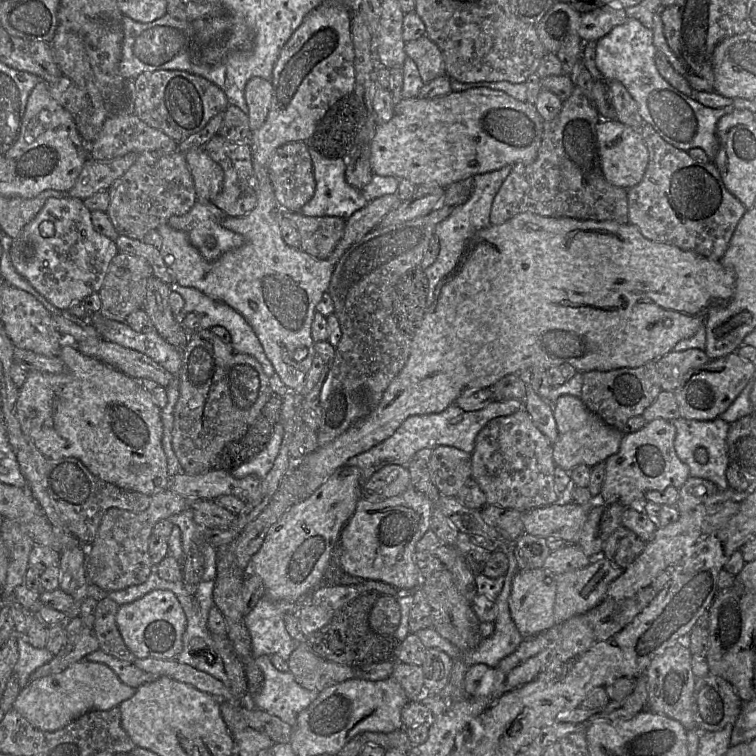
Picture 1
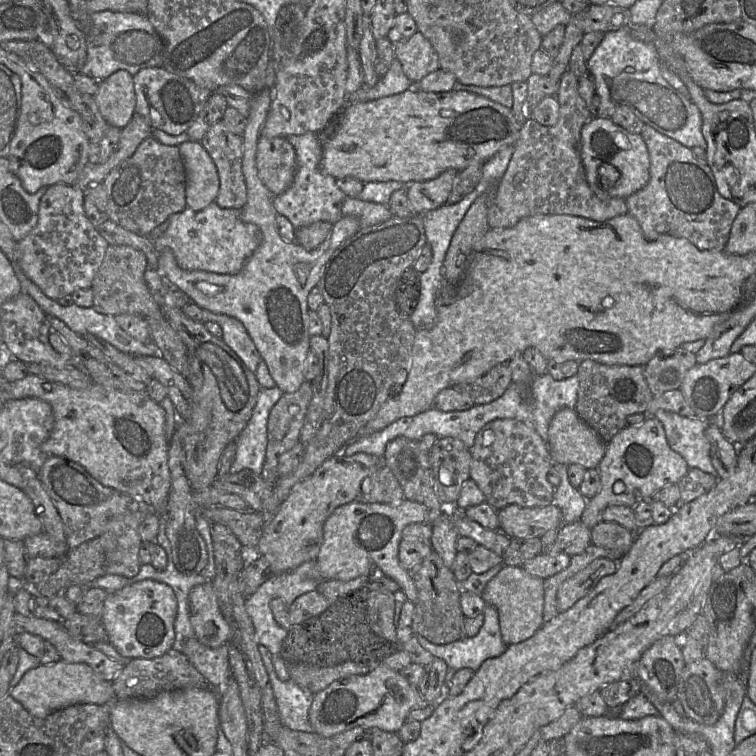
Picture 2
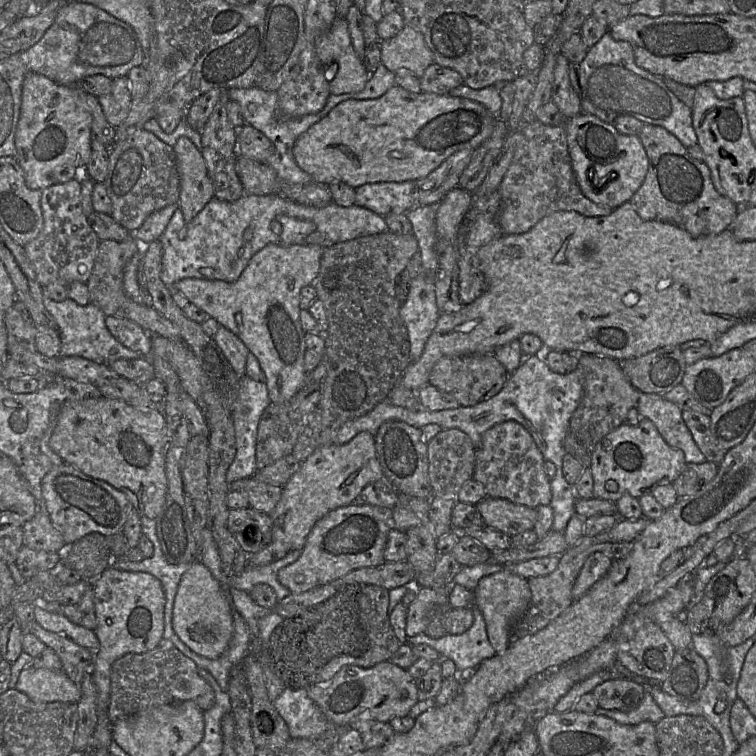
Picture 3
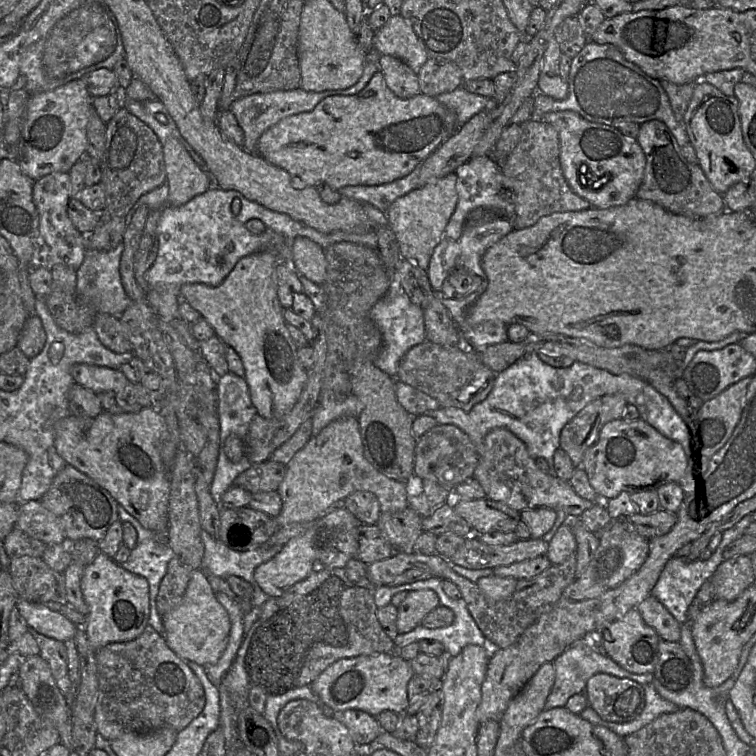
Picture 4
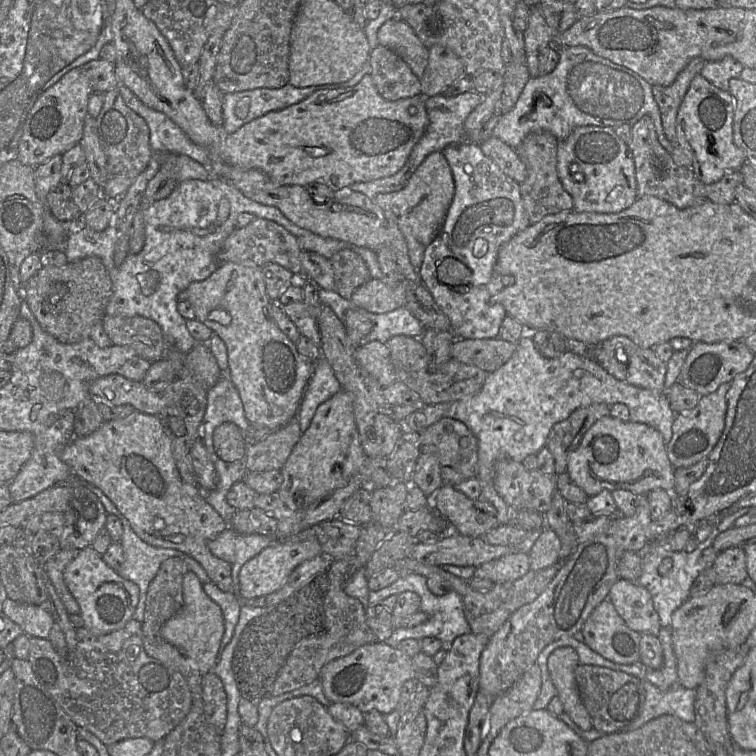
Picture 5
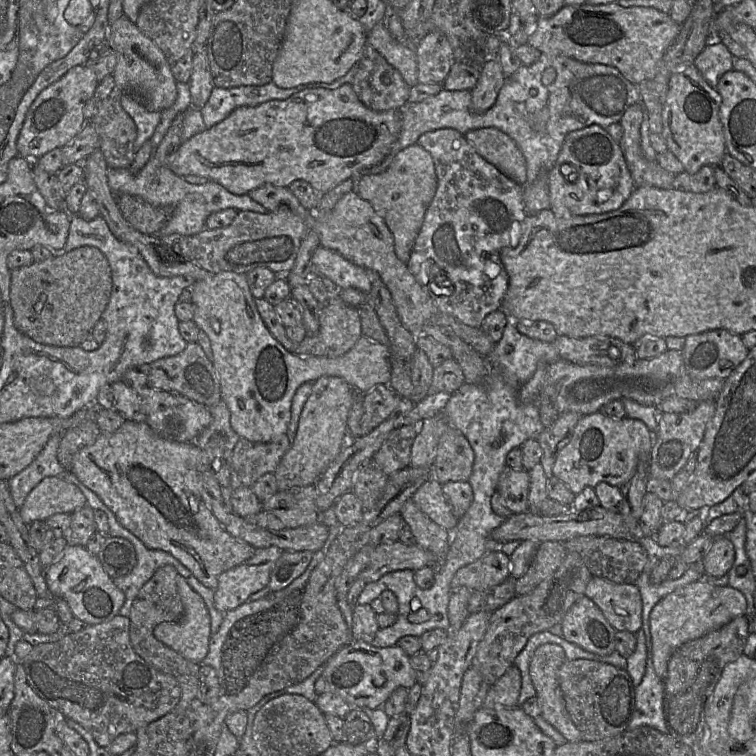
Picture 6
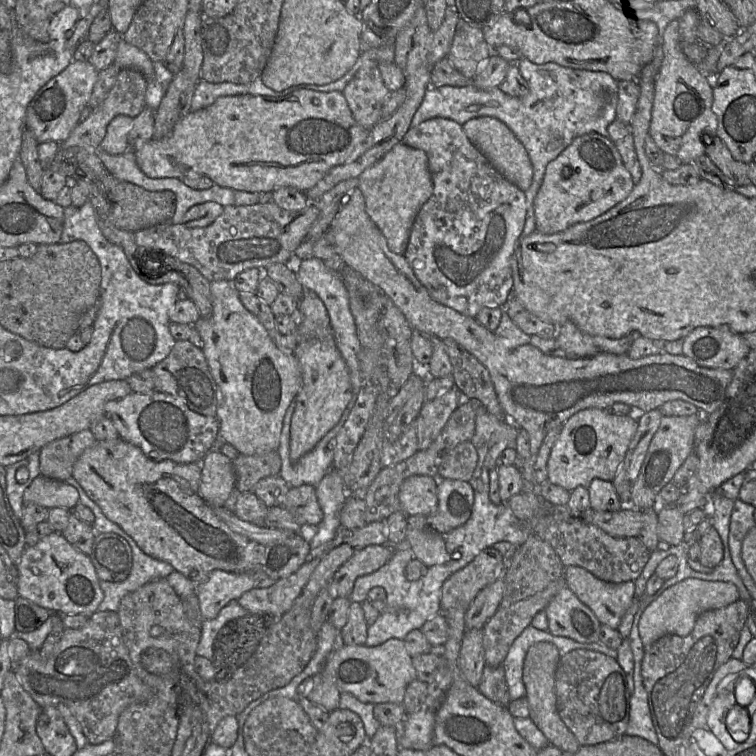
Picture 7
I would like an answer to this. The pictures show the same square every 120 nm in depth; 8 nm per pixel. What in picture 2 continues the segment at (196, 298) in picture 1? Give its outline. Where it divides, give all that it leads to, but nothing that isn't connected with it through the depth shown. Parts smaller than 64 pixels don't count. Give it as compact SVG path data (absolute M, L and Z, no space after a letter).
M203 309L202 322L208 321L221 326L221 339L242 359L249 370L255 373L262 357L242 322L234 317Z

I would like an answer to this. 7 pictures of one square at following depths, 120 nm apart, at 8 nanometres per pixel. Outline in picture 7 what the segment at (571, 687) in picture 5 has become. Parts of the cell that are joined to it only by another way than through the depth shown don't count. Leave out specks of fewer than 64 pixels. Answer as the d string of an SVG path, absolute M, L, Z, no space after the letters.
M537 642L527 651L523 664L523 683L529 702L529 717L547 737L549 743L564 751L575 753L580 747L575 735L560 717L557 707L555 674L559 664L558 648L550 642Z

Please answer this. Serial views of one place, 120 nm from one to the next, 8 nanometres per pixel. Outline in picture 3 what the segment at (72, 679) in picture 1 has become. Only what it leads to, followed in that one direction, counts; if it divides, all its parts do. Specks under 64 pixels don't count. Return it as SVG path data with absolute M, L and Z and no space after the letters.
M24 668L15 688L34 702L77 703L81 697L79 686L62 669Z

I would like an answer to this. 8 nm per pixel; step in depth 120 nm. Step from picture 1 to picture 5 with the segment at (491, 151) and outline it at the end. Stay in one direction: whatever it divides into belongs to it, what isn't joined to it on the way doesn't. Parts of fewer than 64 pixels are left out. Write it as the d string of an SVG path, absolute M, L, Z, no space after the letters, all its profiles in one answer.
M367 73L353 87L318 90L297 104L268 112L244 124L227 134L220 159L234 167L259 170L280 185L306 187L319 182L337 194L342 193L354 183L392 176L404 166L429 123L425 98L418 95L388 101L378 93L371 75Z

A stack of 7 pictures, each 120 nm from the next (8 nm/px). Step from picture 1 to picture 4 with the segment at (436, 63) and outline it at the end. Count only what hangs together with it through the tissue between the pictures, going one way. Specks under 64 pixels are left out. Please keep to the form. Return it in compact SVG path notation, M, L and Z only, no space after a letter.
M400 14L391 16L386 24L375 33L373 46L381 55L401 59L417 75L428 60L426 50L413 27Z

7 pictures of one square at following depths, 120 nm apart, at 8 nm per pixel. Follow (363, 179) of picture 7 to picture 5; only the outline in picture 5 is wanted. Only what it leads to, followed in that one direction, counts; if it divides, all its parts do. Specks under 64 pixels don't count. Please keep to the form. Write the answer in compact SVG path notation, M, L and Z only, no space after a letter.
M433 152L415 170L407 184L399 191L381 193L373 198L397 224L407 245L411 265L418 270L426 247L441 232L441 227L453 200L455 184L451 168L441 152Z

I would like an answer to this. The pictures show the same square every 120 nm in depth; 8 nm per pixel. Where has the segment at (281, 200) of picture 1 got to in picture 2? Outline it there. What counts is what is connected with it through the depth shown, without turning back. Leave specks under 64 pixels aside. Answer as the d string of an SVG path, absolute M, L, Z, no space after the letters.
M261 136L257 144L258 176L274 196L285 192L297 170L294 147L286 138Z

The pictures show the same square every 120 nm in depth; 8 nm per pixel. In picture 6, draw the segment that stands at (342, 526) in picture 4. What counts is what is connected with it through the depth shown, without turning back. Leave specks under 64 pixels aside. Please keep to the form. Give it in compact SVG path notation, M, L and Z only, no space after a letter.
M277 546L256 549L251 558L220 574L218 586L214 590L215 608L222 613L236 609L238 606L248 602L252 594L268 586L273 566L282 553L283 550Z

